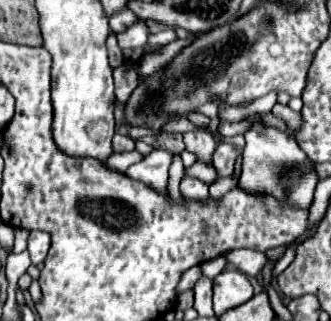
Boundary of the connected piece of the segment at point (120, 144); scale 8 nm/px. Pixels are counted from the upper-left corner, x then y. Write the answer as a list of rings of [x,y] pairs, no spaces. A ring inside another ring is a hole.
[[[120,134],[114,136],[114,152],[126,152],[126,150],[134,150],[134,148],[136,148],[136,144],[132,138],[120,136]]]

